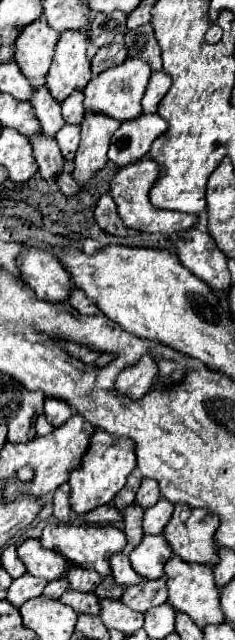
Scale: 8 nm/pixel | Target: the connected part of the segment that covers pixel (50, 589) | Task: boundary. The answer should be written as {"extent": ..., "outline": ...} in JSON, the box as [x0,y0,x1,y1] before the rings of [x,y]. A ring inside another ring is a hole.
{"extent":[43,576,69,600],"outline":[[[63,576],[61,580],[53,580],[53,582],[49,582],[49,584],[45,586],[45,592],[43,592],[43,596],[47,596],[47,598],[53,598],[53,600],[59,600],[67,588],[69,588],[69,584],[67,584],[67,578]]]}

